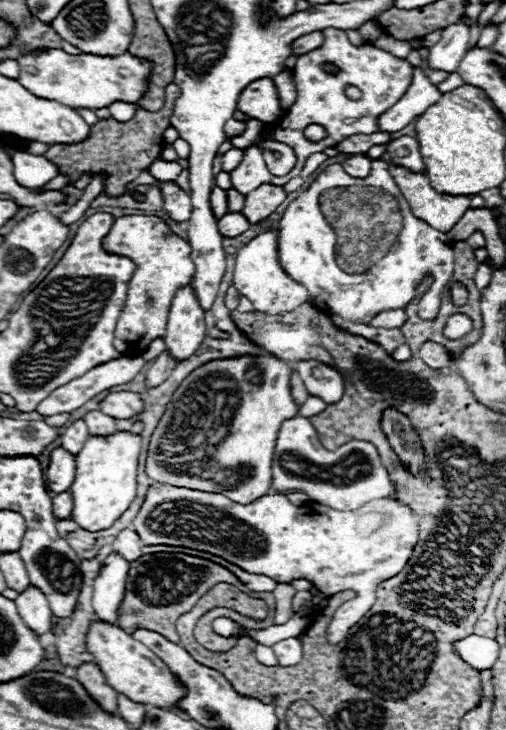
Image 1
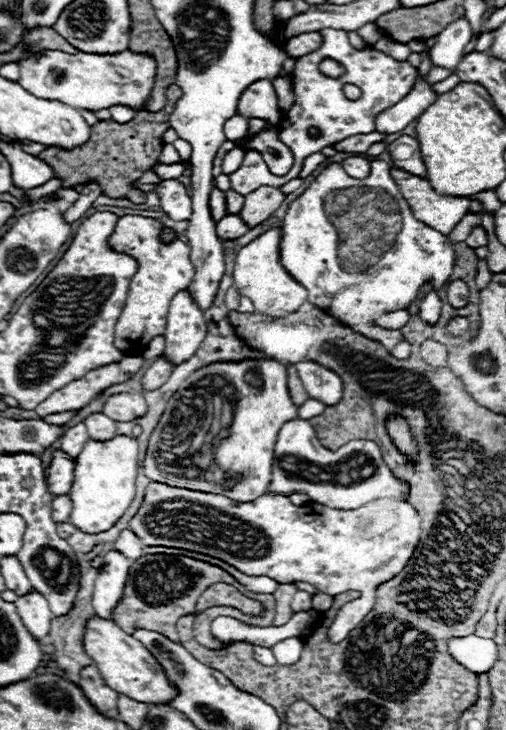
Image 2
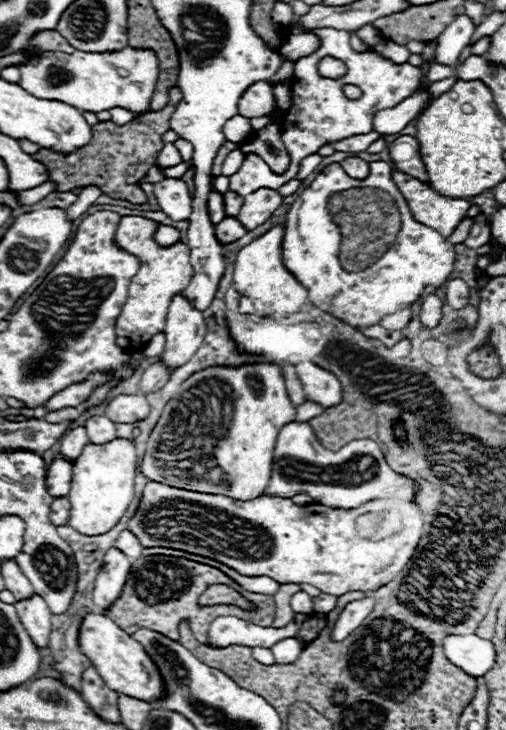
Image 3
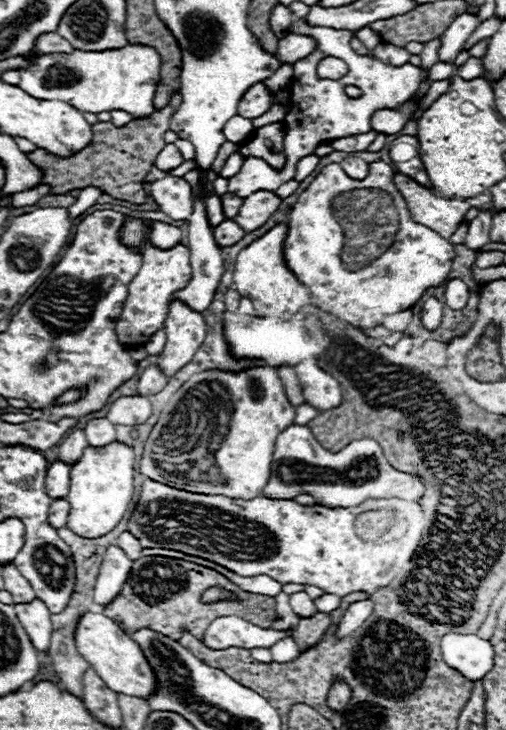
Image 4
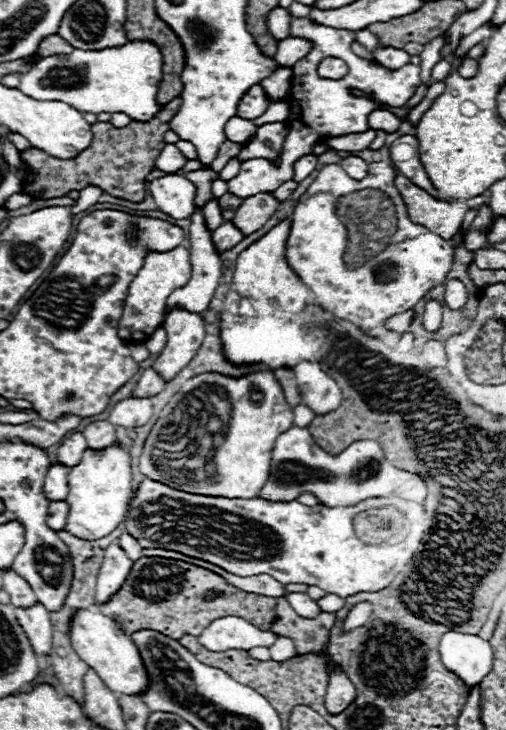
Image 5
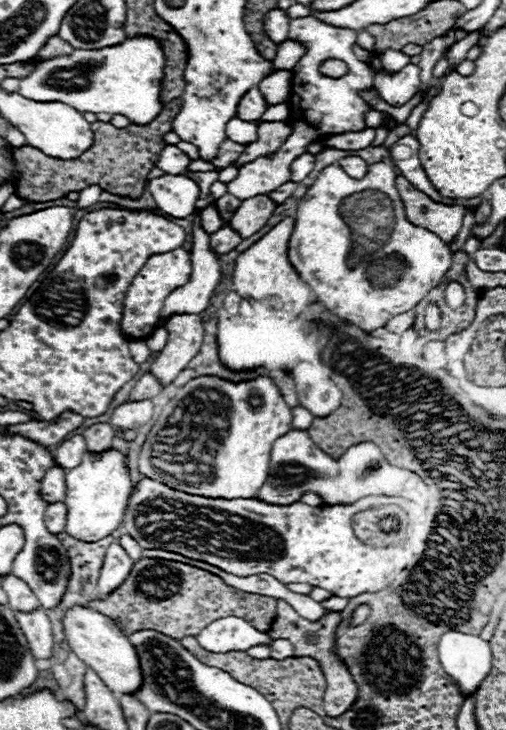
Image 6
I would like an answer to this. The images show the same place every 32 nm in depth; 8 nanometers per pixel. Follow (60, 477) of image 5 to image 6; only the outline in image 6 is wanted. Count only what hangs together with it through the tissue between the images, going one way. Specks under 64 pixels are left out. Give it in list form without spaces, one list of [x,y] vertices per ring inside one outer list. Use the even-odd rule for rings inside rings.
[[[54,466],[52,470],[48,470],[40,490],[44,492],[44,500],[48,500],[50,504],[62,502],[66,498],[66,470],[60,466]]]

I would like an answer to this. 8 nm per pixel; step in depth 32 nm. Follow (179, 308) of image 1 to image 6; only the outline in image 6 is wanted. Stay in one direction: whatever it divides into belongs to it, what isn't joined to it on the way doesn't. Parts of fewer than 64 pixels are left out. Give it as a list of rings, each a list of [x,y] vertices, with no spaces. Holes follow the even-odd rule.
[[[174,314],[164,324],[168,330],[168,344],[154,360],[150,370],[162,384],[170,384],[196,356],[204,340],[204,320],[198,314]]]

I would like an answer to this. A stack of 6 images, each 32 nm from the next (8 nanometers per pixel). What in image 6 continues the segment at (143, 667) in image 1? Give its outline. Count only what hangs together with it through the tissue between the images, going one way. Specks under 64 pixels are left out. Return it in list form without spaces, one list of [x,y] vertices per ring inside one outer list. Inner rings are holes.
[[[70,608],[68,616],[64,618],[64,632],[68,632],[68,644],[72,644],[76,656],[80,656],[80,660],[84,660],[112,692],[132,694],[142,688],[144,676],[136,648],[112,618],[90,608]]]

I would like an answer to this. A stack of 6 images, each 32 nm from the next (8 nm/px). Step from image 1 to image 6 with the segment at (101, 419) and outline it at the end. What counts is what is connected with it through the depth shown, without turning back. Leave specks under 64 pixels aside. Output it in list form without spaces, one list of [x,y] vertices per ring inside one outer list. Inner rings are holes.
[[[92,424],[92,426],[88,426],[84,430],[84,440],[86,440],[90,452],[102,452],[102,450],[106,450],[114,436],[116,436],[116,432],[112,430],[112,426],[104,428],[104,424]]]

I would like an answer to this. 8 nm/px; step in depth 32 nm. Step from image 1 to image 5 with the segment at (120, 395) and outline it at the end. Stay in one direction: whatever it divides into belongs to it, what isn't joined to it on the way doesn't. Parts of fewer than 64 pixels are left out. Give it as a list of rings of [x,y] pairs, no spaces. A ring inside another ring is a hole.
[[[124,398],[116,402],[110,410],[108,420],[116,426],[136,428],[140,424],[146,424],[152,416],[152,402],[148,398]]]

